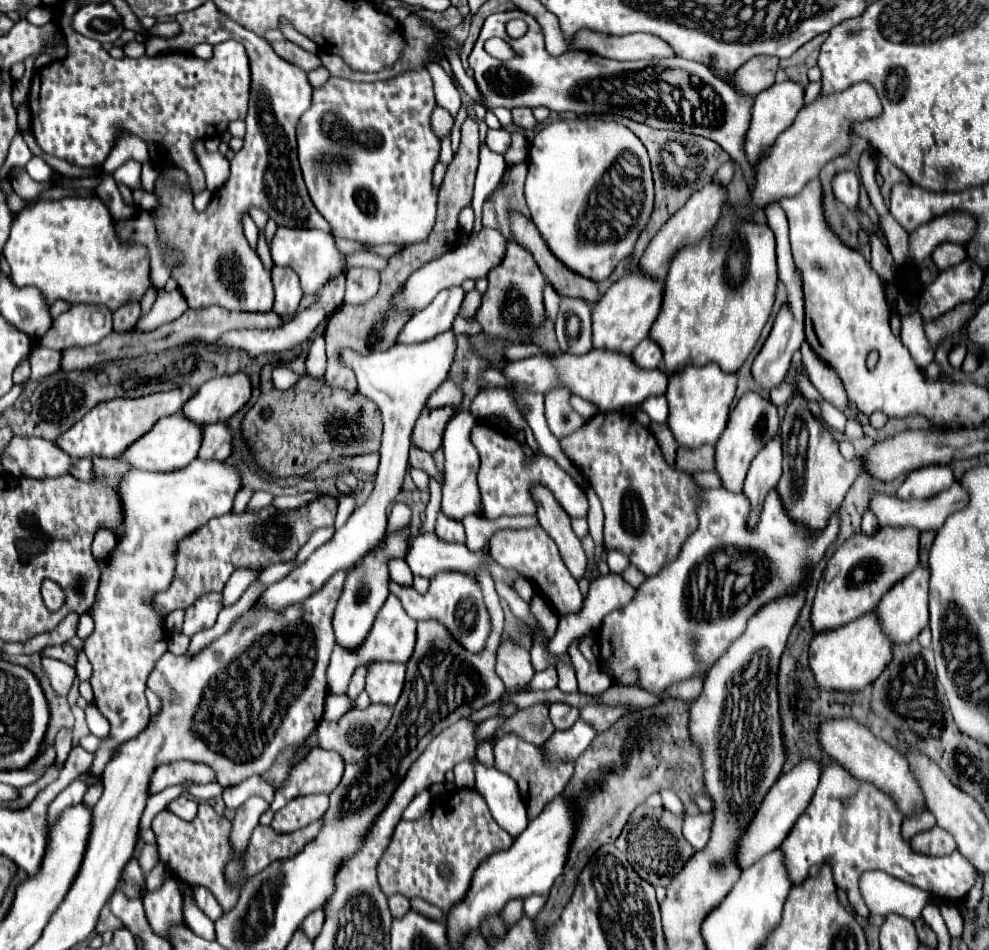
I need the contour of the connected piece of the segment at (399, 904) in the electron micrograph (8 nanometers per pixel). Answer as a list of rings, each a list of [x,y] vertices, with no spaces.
[[[391,895],[389,897],[389,909],[391,909],[393,917],[401,917],[401,915],[405,915],[405,911],[411,909],[411,903],[403,895]]]

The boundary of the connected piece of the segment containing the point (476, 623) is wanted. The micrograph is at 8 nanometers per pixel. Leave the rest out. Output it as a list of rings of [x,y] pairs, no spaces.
[[[441,571],[431,579],[431,587],[425,595],[419,595],[413,587],[399,585],[393,579],[389,579],[389,591],[401,599],[403,609],[413,619],[429,619],[431,617],[431,619],[441,621],[467,651],[477,653],[485,647],[485,643],[491,635],[491,617],[489,617],[489,611],[483,603],[481,587],[469,573]]]

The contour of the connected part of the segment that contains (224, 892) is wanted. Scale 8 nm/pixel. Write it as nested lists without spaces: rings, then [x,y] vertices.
[[[201,803],[195,819],[185,823],[185,819],[177,819],[171,811],[163,809],[161,813],[155,815],[151,829],[157,835],[161,861],[165,861],[169,867],[175,867],[175,873],[183,881],[207,887],[217,897],[223,911],[229,911],[237,903],[239,891],[233,889],[223,877],[225,863],[231,859],[231,845],[229,845],[231,823],[227,821],[225,815],[217,815],[209,803]]]

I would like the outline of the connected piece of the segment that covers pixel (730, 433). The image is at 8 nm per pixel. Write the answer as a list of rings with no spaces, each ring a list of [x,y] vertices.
[[[749,391],[739,399],[739,403],[729,415],[727,429],[721,433],[715,445],[717,473],[723,479],[723,485],[727,491],[739,493],[743,489],[743,481],[745,481],[751,459],[757,455],[761,445],[777,433],[777,429],[779,429],[779,413],[777,413],[777,405],[771,399],[763,397],[757,391]]]

